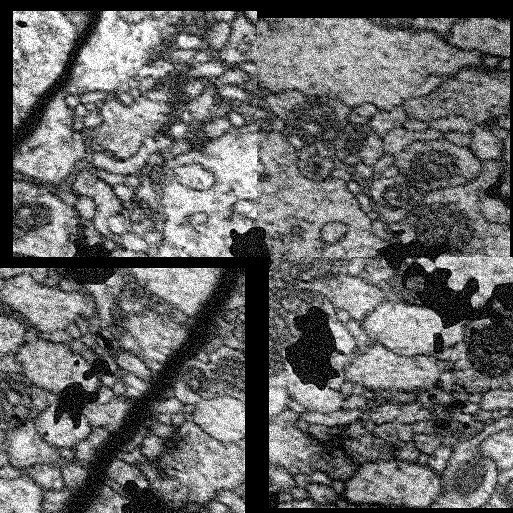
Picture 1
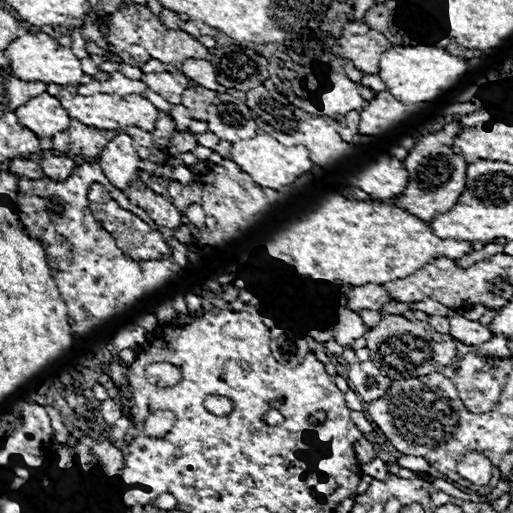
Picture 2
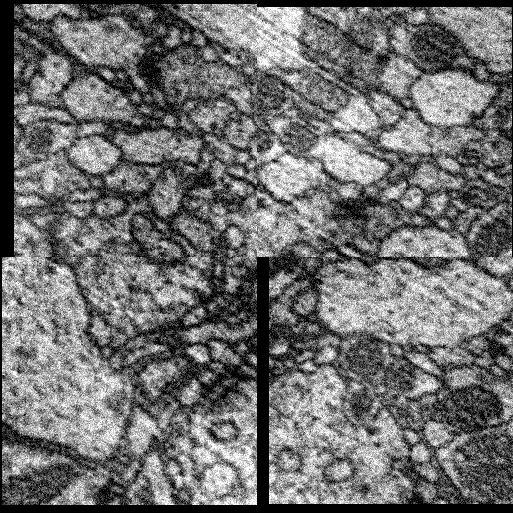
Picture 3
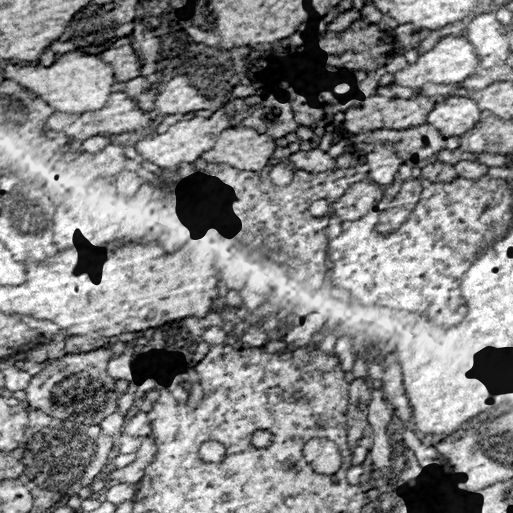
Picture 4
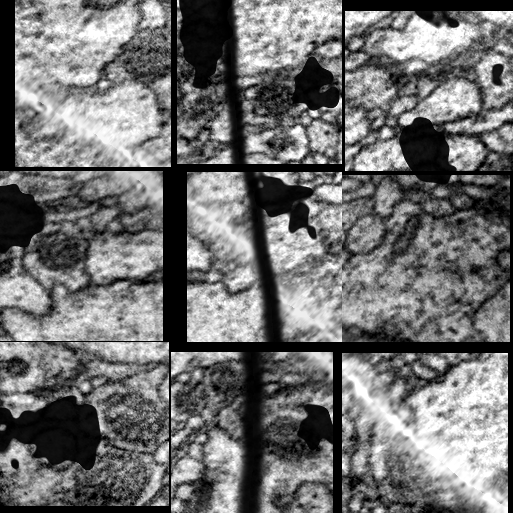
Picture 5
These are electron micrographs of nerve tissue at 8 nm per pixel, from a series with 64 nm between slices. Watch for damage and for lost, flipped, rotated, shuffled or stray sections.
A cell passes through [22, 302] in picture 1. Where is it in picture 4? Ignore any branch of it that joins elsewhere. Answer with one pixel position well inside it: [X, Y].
[431, 5]

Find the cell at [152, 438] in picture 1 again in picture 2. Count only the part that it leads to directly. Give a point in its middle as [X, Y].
[182, 174]

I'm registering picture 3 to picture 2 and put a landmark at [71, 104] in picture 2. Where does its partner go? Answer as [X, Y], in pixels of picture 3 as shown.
[120, 144]

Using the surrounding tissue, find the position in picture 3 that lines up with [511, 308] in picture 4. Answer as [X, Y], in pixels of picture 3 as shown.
[37, 335]

